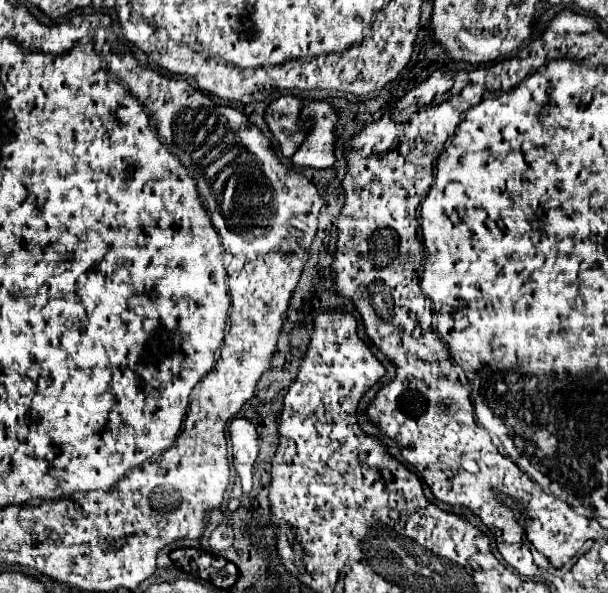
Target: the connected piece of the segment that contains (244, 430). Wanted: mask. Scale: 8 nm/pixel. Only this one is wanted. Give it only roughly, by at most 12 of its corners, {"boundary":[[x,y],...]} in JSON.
{"boundary":[[234,418],[234,468],[244,492],[252,490],[252,464],[258,456],[256,428]]}

